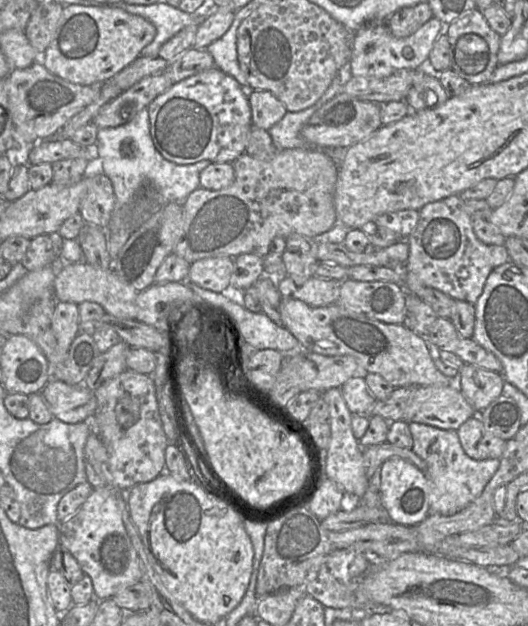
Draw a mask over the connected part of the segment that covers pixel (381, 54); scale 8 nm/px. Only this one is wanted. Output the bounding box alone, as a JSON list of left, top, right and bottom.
[348,16,445,78]

